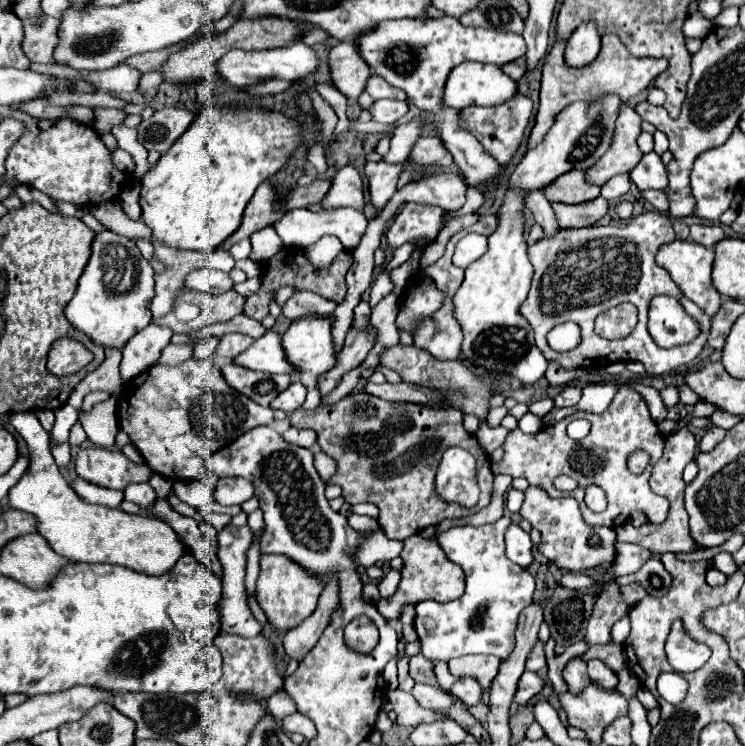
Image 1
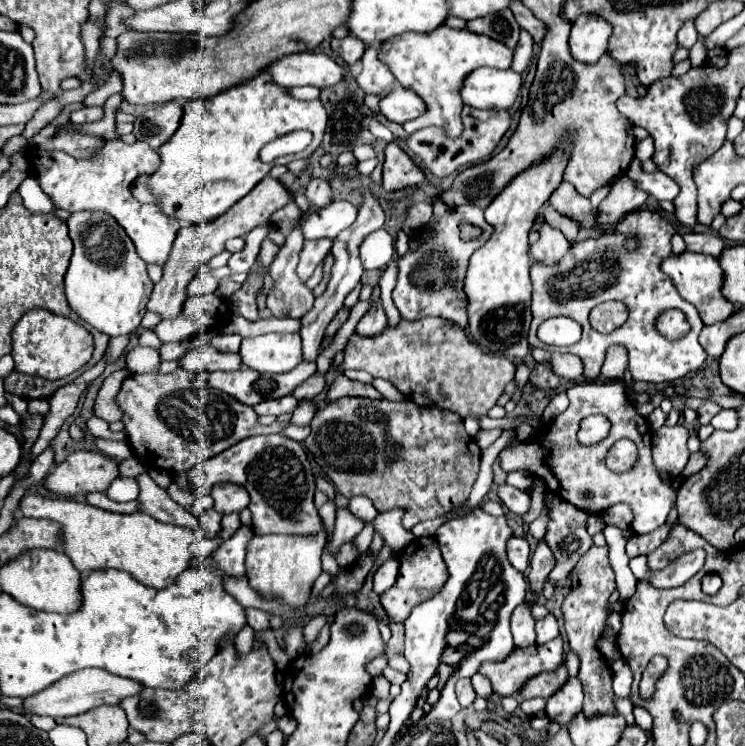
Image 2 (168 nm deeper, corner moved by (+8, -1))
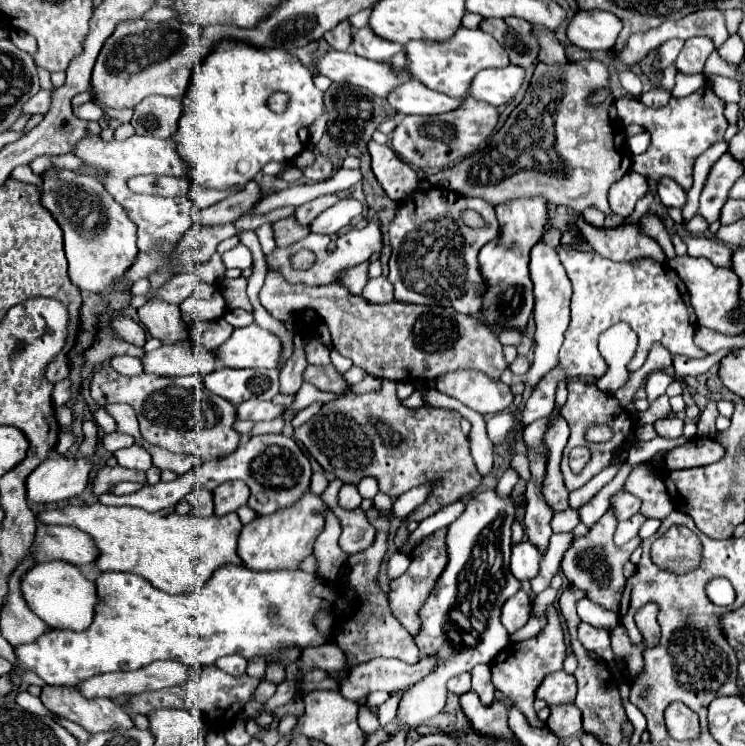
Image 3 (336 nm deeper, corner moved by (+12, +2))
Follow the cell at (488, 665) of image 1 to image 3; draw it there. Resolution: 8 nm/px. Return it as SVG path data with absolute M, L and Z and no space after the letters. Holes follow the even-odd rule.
M554 606L548 608L548 626L534 638L518 642L518 644L510 644L506 648L506 652L500 652L496 656L496 660L492 660L490 670L492 670L492 684L494 688L504 694L506 698L510 698L514 702L516 708L520 708L520 712L524 712L526 720L532 726L544 726L544 722L540 722L536 718L534 712L534 690L540 686L540 682L544 680L546 674L556 672L562 668L562 662L566 658L566 646L564 646L564 634L560 628L560 620L558 620L558 612Z

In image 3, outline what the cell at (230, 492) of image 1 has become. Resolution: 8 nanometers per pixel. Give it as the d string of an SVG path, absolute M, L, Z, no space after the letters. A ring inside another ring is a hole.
M224 482L212 494L214 494L214 514L224 516L244 506L248 502L250 490L244 482Z

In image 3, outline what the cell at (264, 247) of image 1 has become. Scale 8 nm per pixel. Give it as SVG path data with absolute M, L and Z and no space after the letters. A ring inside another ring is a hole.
M238 244L236 248L232 248L232 250L222 254L222 262L224 262L226 268L240 268L240 270L244 270L244 268L252 266L252 254L250 254L250 250L246 246Z

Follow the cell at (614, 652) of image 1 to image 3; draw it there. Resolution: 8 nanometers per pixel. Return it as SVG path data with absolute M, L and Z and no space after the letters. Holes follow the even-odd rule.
M558 670L542 680L540 688L536 690L536 698L542 698L548 704L564 704L572 702L576 693L577 683L574 676L566 674L564 670Z

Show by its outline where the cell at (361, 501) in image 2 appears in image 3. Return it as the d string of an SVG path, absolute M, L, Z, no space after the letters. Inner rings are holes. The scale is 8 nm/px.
M364 478L360 484L358 484L358 492L362 498L374 498L378 494L378 484L374 478Z

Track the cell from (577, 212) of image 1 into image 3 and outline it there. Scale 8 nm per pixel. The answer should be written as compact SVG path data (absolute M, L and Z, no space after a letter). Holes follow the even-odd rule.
M630 170L610 188L608 200L610 200L612 212L620 218L628 218L634 212L638 198L642 198L646 192L648 192L646 178Z

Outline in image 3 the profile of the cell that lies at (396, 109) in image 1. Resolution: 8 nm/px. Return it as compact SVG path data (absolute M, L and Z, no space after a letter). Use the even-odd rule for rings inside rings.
M418 80L404 82L386 100L398 114L404 114L404 116L410 116L410 114L422 114L422 116L444 114L444 112L454 110L462 102L462 100L448 98L446 94L428 90Z

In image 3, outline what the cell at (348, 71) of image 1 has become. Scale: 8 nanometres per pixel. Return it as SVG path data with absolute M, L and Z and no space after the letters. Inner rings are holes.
M348 20L340 22L336 28L332 28L330 32L326 32L324 38L326 38L326 42L328 42L334 50L346 52L346 50L350 48L350 44L352 44L352 30L350 30Z

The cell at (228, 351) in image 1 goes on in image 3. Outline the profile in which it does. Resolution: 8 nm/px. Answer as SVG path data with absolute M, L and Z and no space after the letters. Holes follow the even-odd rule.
M222 318L210 320L210 322L196 322L190 332L190 338L194 344L198 344L206 350L212 350L212 348L220 348L220 344L224 344L224 340L228 340L232 330L234 328Z

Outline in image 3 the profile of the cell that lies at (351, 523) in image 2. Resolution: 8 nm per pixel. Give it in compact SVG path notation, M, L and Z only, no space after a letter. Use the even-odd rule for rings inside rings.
M344 484L344 486L340 488L340 492L338 492L338 504L340 504L340 508L352 510L352 508L358 508L360 502L362 502L362 498L360 498L356 486Z

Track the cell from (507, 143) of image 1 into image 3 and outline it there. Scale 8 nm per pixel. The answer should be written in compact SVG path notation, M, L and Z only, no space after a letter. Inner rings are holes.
M464 98L464 104L454 112L438 116L404 116L392 132L392 148L410 166L442 170L478 152L480 144L494 132L496 124L498 112L494 106L474 98Z

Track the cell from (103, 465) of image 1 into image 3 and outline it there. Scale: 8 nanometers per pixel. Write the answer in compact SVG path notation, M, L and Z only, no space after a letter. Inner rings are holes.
M48 458L26 480L30 502L60 502L74 498L90 484L92 462L88 458Z

